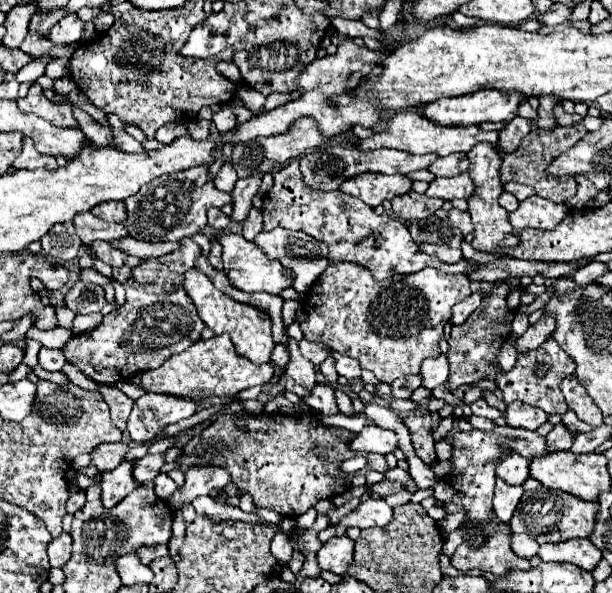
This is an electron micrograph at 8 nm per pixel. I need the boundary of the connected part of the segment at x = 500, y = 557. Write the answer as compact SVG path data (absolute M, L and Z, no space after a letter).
M497 521L495 535L487 535L483 545L471 545L469 541L461 543L451 557L451 565L457 569L483 569L495 573L499 577L515 571L515 569L531 569L529 559L517 557L511 549L511 527Z

